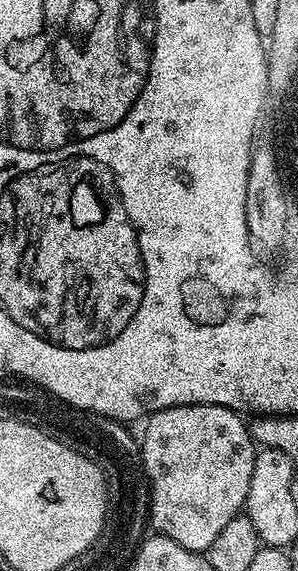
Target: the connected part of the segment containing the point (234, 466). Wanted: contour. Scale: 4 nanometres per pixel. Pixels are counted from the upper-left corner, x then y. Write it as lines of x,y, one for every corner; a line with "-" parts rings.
193,404
192,406
174,406
164,410
156,410
146,419
145,425
147,427
143,430
143,438
141,436
141,453
143,473
150,483
150,511
153,514
153,524
158,533
164,534
169,540
177,540
177,544
181,544
181,548
206,552
213,544
213,540
217,540
221,528
225,528
225,524
229,524
229,520
240,517
241,511
246,507
247,493
253,475
254,458
257,453
257,443
251,437
248,423
246,421
243,423
243,418
244,415
240,411
230,410
224,406

